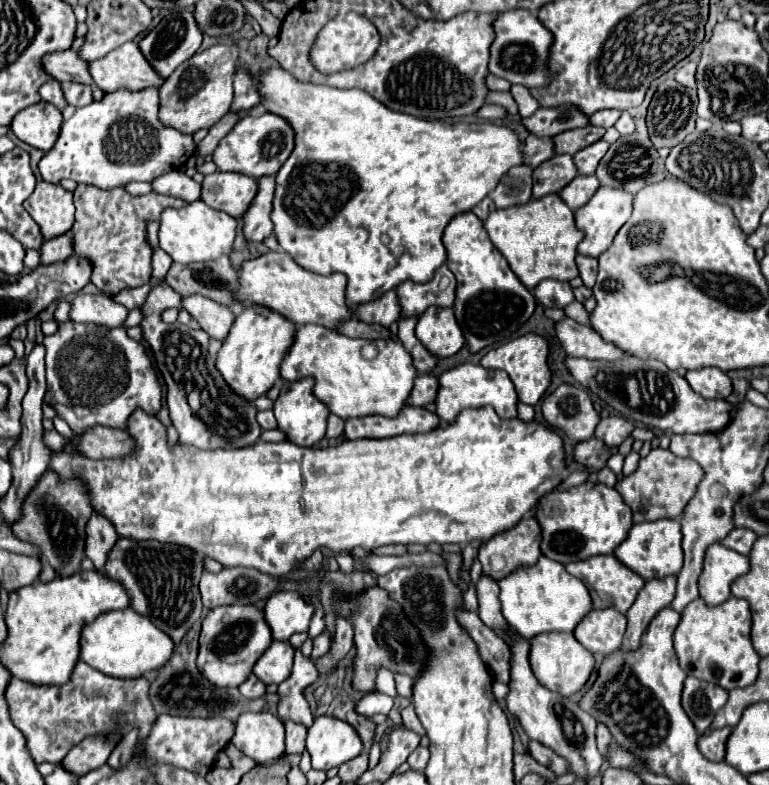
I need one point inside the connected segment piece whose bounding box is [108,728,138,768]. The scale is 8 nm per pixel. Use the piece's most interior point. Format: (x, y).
(122, 753)

